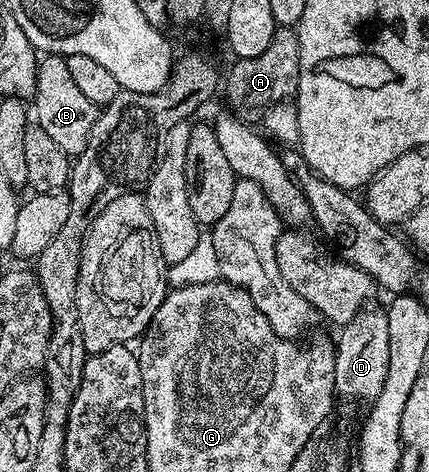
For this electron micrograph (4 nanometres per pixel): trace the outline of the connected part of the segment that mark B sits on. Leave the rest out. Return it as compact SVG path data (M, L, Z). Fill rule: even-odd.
M43 54L38 61L32 111L38 114L37 126L42 127L44 133L48 133L48 137L52 137L52 141L56 141L56 145L60 145L60 149L64 149L71 157L78 156L86 148L88 137L100 114L100 108L84 97L75 79L69 75L65 58L47 54Z

